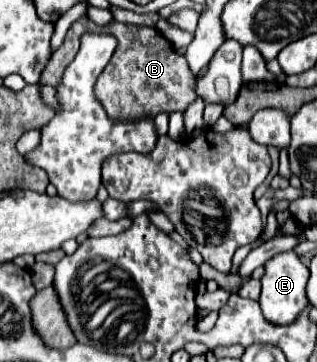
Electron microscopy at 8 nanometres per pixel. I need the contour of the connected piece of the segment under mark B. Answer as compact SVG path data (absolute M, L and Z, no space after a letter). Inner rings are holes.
M87 17L75 21L69 27L63 45L51 55L49 63L45 65L39 83L47 83L51 87L57 87L61 83L63 71L75 59L75 53L79 51L81 35L85 33L109 33L117 39L117 49L93 87L97 101L103 105L103 109L107 111L113 123L153 119L157 113L163 113L163 111L165 113L185 111L197 99L197 93L195 93L197 79L191 73L187 59L183 55L177 55L173 45L157 29L123 25L117 21L113 21L109 27L97 27Z

